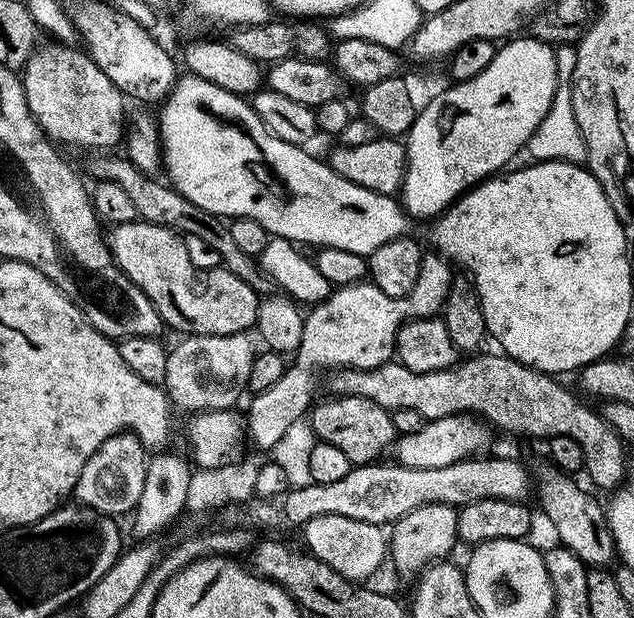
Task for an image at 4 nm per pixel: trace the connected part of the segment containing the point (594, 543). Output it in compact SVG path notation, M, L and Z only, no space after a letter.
M550 464L539 466L533 470L534 485L539 490L539 506L545 517L551 521L555 534L560 543L574 552L584 566L588 568L607 568L616 561L617 551L611 529L607 523L607 512L604 503L590 498L581 487L575 483L576 479L570 474Z

